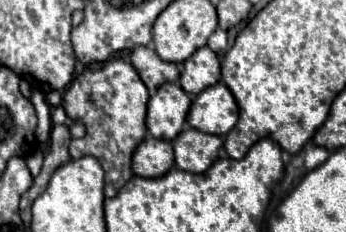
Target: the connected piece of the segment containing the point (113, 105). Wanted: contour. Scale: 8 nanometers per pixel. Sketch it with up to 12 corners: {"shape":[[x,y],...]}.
{"shape":[[121,58],[85,70],[61,106],[87,136],[75,160],[105,170],[107,198],[135,176],[149,94]]}

